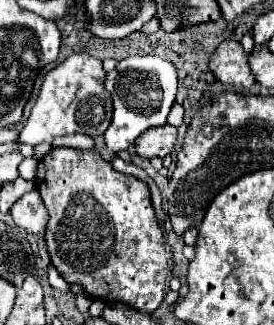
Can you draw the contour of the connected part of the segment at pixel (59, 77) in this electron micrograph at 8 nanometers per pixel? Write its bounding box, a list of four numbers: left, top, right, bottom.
[18,53,112,143]

